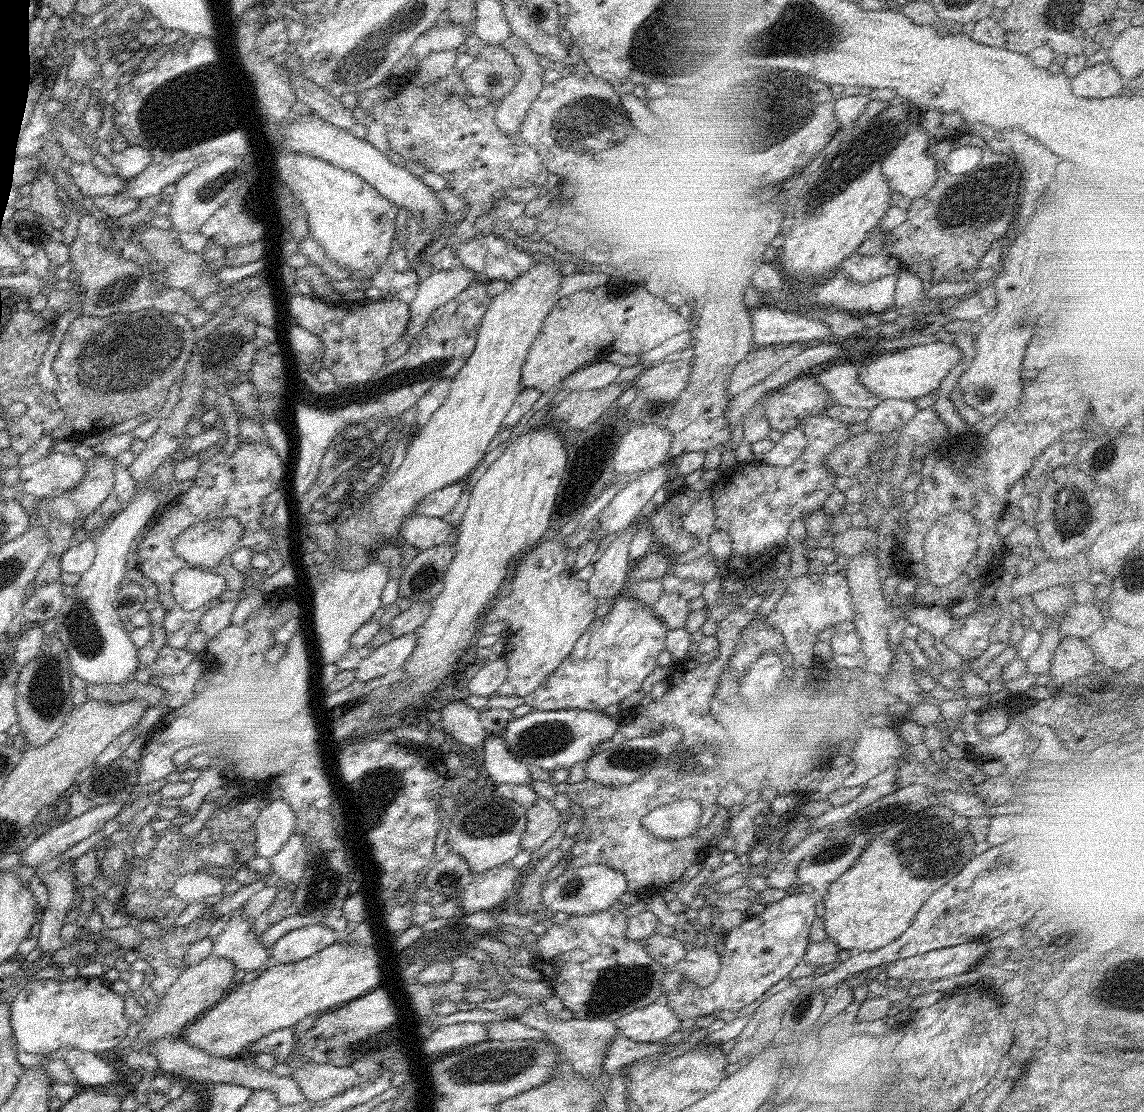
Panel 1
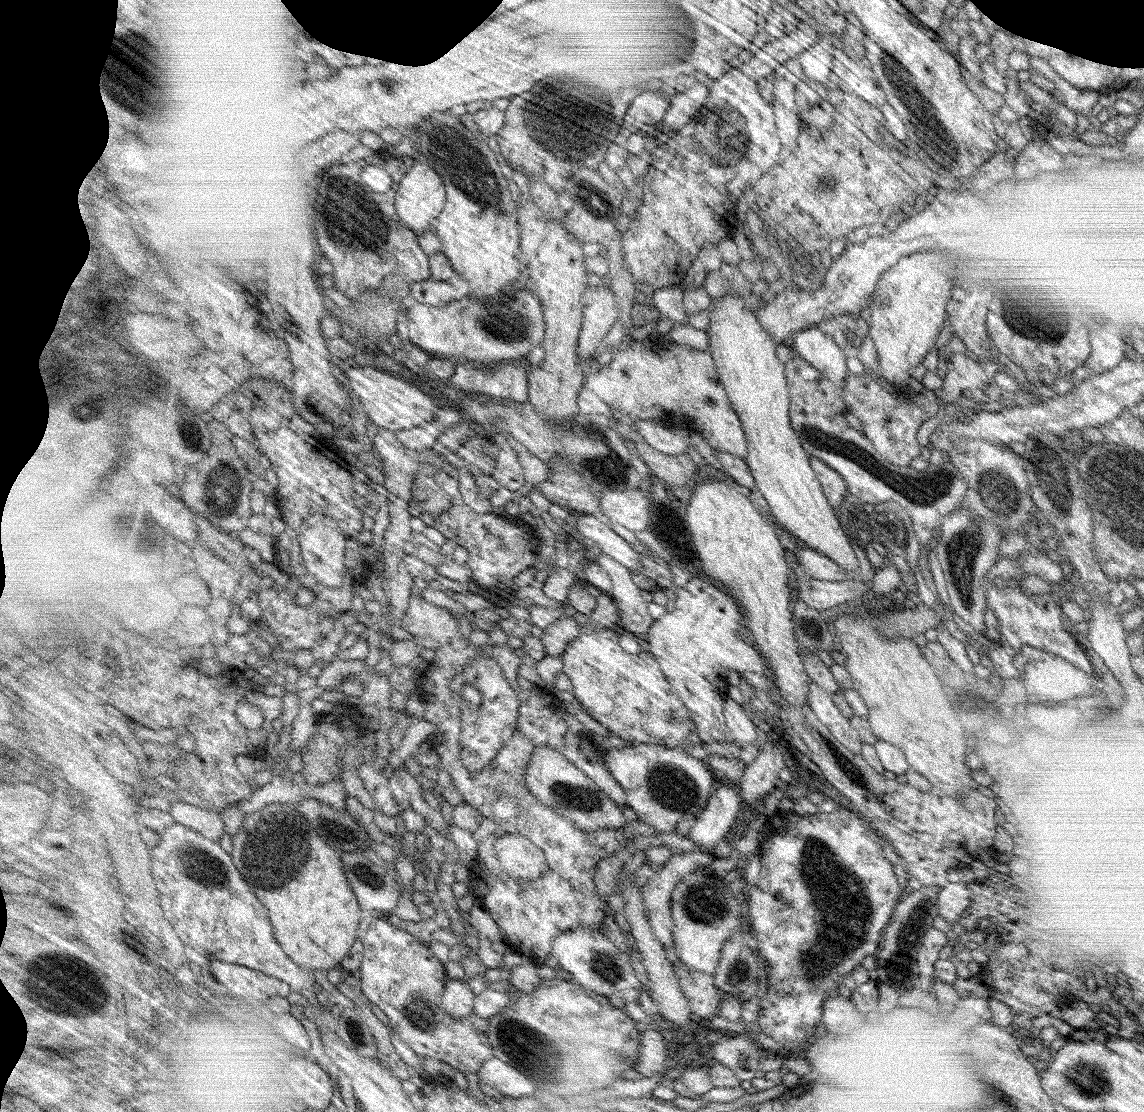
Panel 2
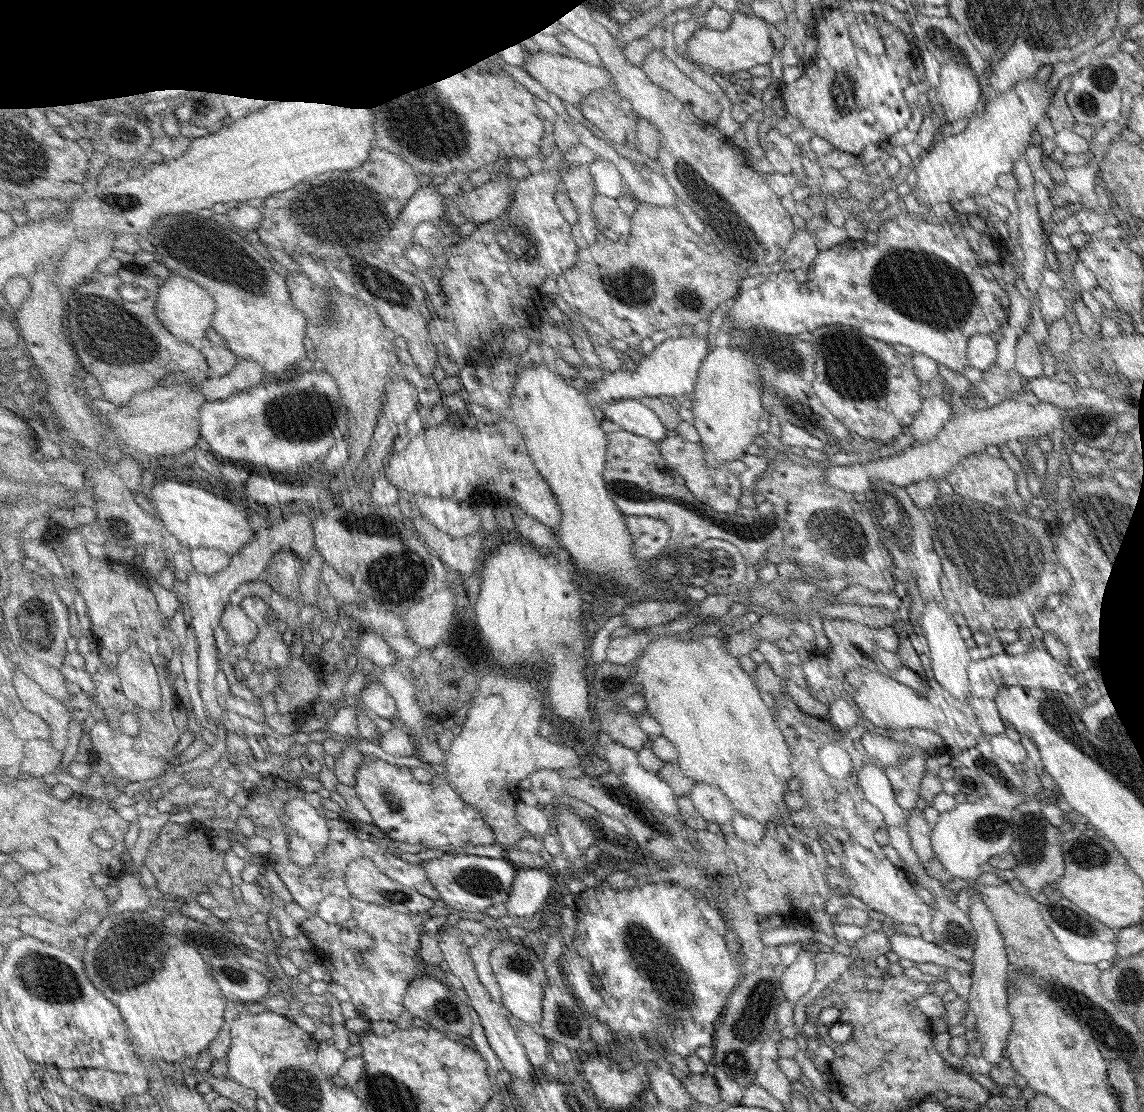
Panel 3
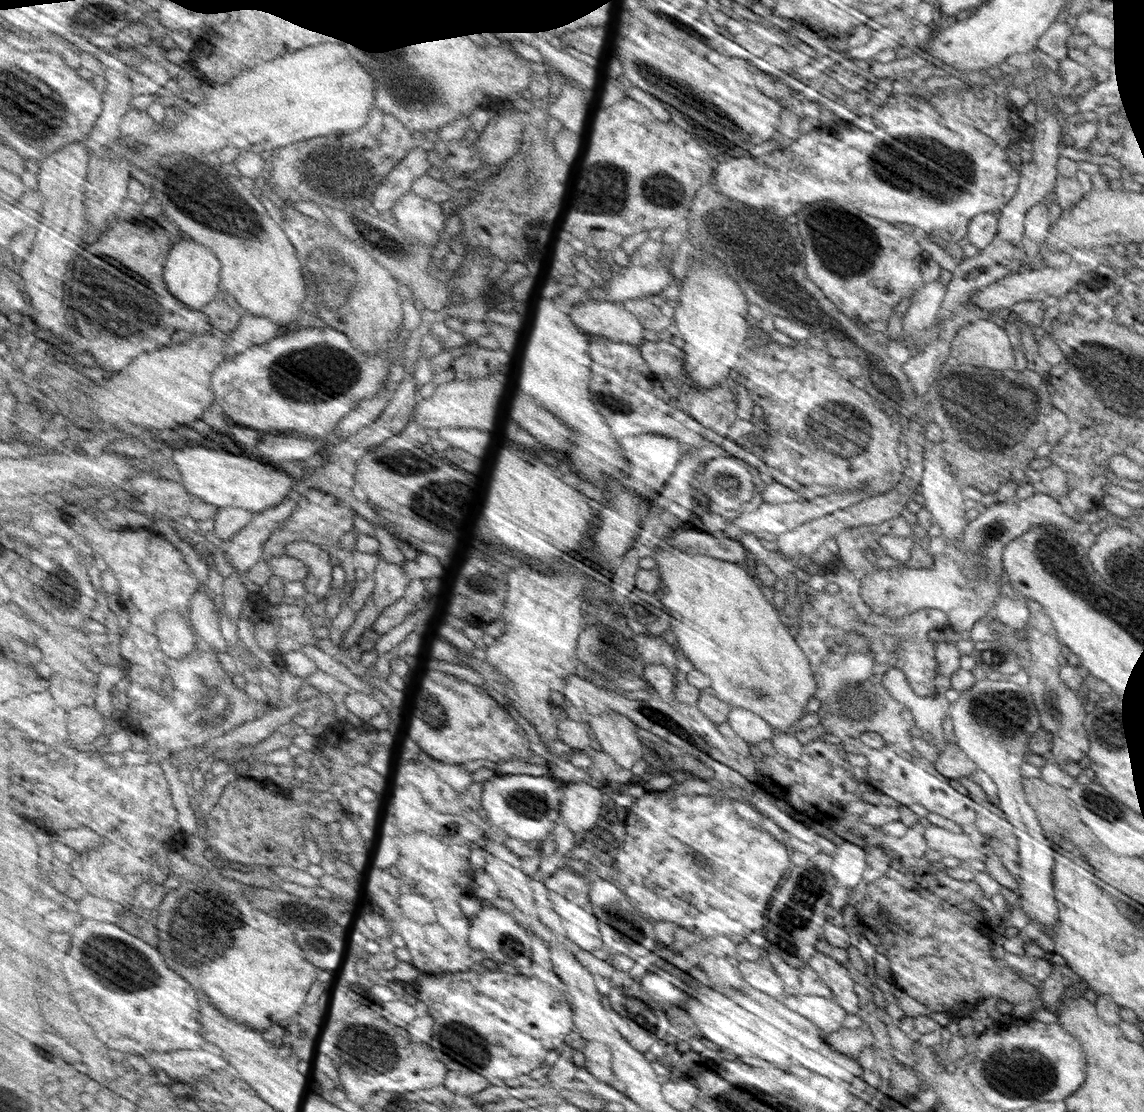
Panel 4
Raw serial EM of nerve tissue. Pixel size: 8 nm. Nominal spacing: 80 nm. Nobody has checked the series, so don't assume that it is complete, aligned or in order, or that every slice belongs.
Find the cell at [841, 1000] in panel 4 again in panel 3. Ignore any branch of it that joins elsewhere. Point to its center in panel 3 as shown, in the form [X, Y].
[769, 1076]

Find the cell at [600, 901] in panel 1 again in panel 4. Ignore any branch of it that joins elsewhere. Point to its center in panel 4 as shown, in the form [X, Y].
[494, 932]

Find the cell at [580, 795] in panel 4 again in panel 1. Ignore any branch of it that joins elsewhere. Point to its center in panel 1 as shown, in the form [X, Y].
[503, 771]

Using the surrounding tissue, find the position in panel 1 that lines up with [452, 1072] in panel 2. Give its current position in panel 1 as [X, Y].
[697, 1030]

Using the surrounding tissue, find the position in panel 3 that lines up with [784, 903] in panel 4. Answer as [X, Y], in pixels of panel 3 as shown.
[732, 1013]

